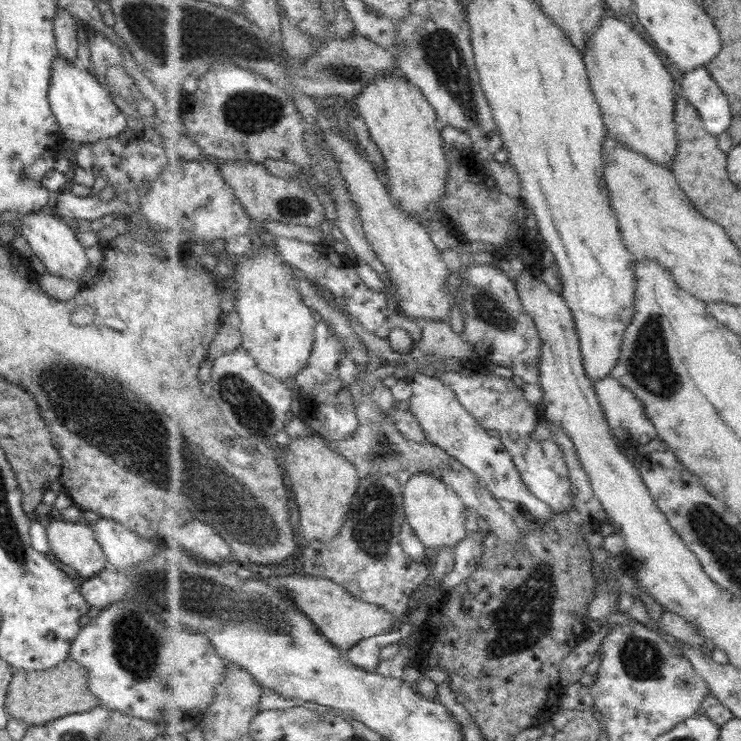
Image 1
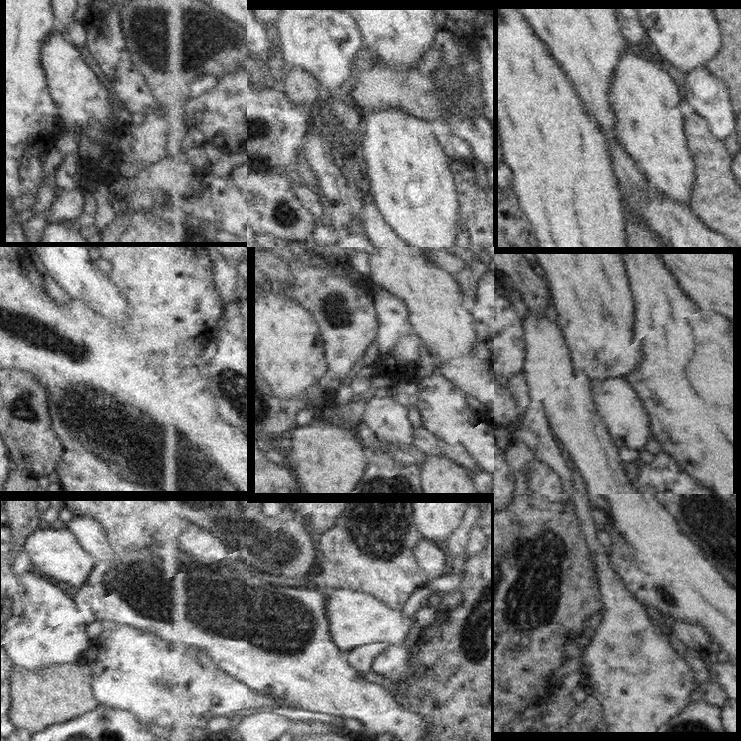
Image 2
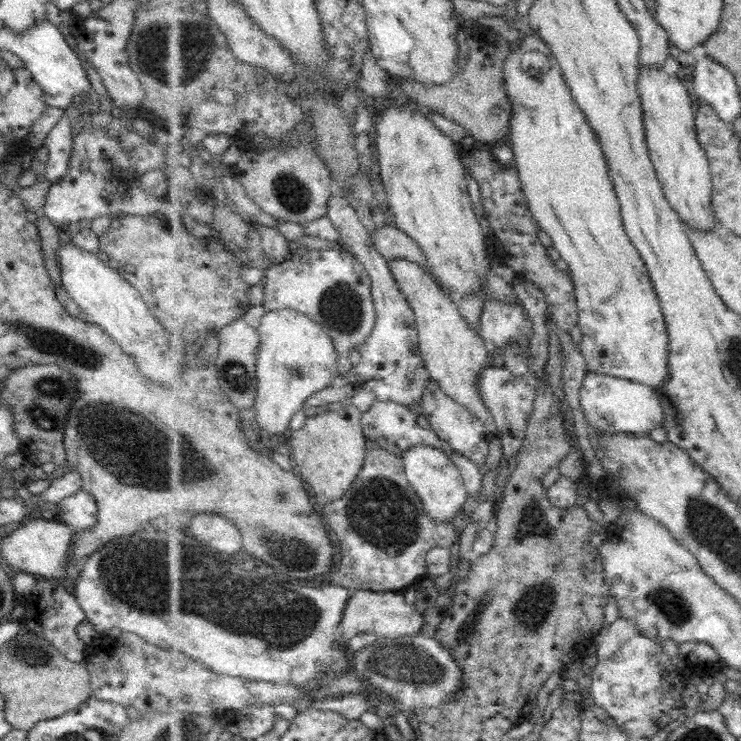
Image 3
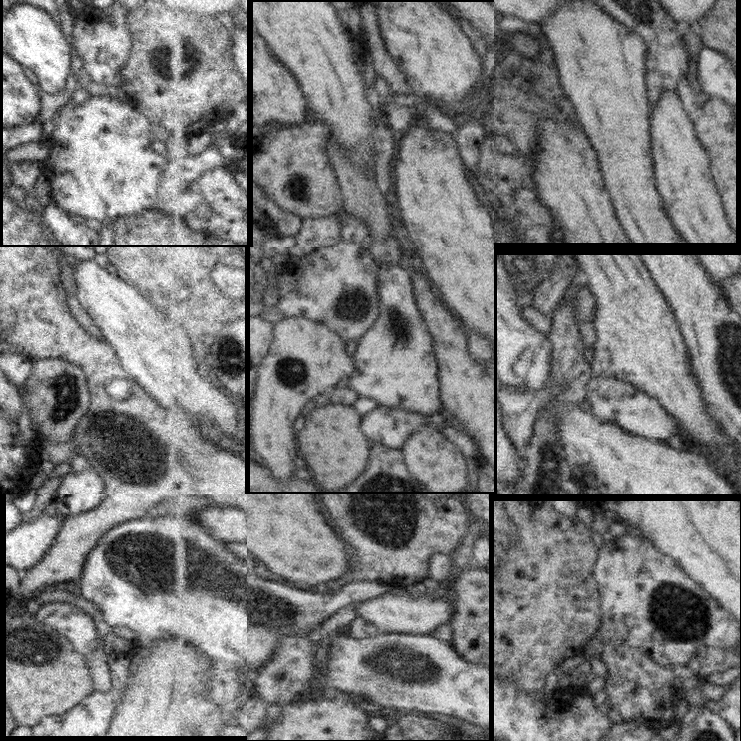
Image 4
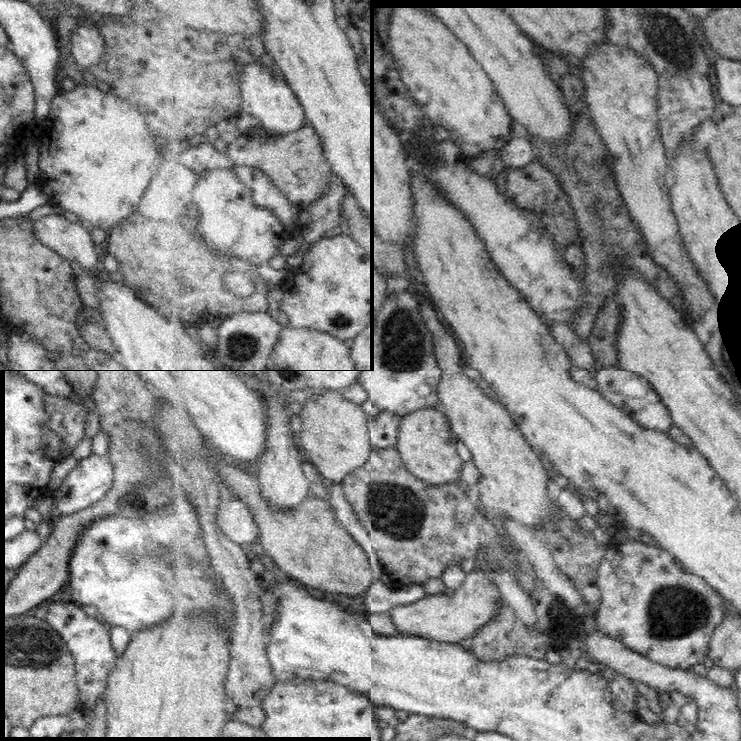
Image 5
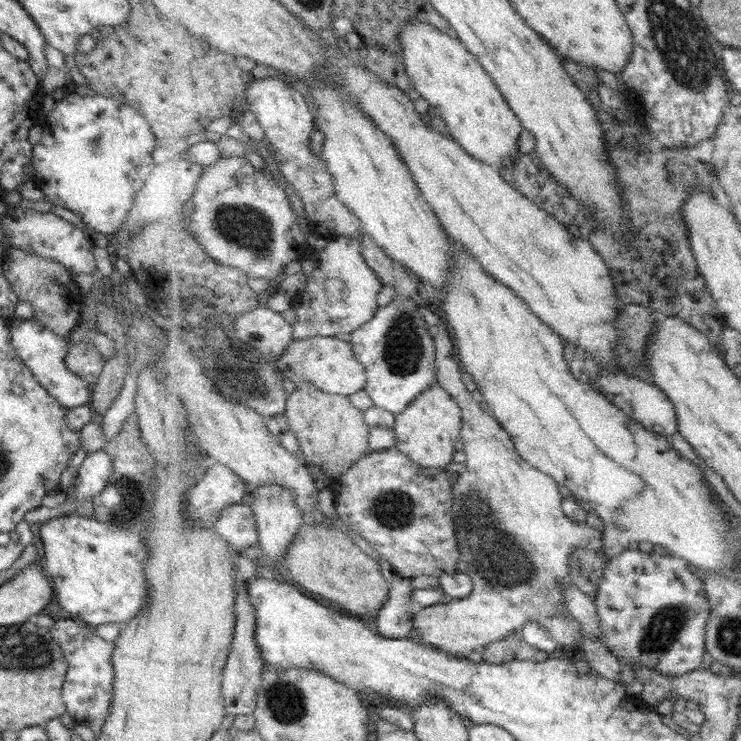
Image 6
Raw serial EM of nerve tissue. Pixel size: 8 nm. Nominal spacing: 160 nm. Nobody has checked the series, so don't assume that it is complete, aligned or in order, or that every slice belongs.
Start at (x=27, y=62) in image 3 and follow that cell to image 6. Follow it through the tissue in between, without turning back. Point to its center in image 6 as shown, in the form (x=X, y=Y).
(x=7, y=16)

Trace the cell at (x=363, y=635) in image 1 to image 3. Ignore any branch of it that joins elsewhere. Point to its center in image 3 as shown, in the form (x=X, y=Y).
(x=386, y=614)

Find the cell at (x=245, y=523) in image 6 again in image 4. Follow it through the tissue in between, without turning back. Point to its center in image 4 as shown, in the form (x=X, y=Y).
(x=229, y=524)

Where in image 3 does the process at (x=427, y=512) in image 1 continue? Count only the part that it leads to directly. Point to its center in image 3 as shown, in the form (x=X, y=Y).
(x=439, y=482)

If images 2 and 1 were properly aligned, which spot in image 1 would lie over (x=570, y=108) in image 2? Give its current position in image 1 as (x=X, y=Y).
(x=571, y=98)

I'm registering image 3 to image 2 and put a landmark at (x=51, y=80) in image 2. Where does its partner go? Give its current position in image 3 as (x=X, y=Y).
(x=50, y=83)

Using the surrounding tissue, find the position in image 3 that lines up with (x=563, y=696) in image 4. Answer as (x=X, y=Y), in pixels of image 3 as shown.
(x=565, y=690)

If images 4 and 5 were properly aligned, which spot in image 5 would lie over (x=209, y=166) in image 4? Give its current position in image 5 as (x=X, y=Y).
(x=205, y=168)

